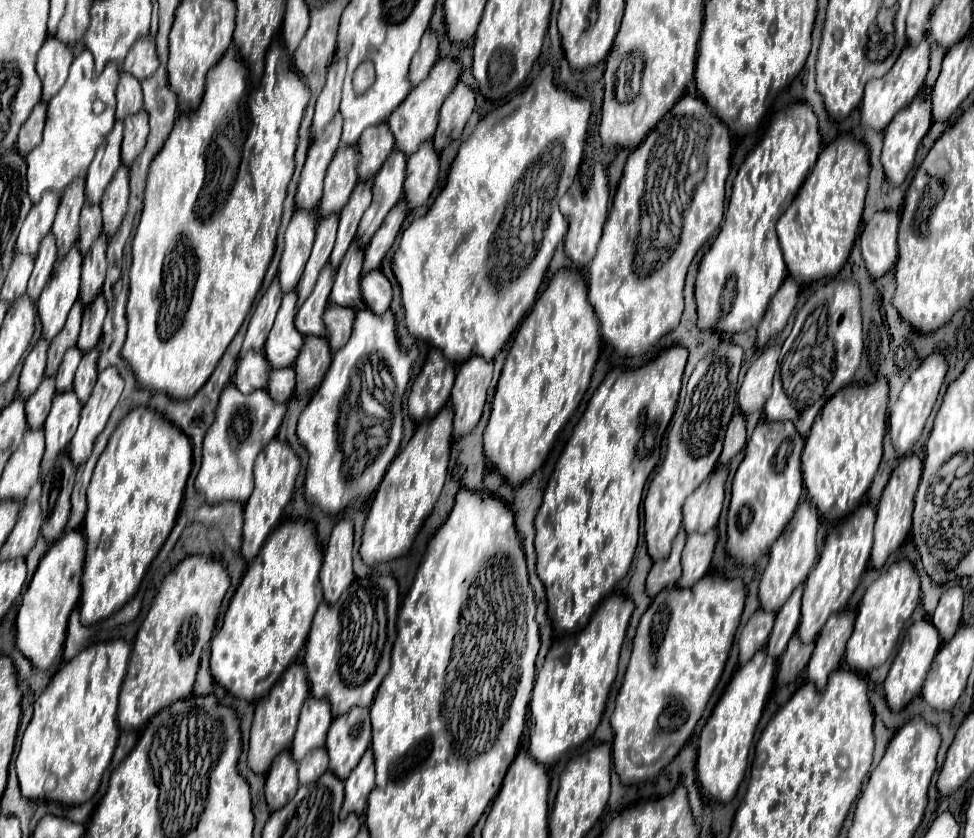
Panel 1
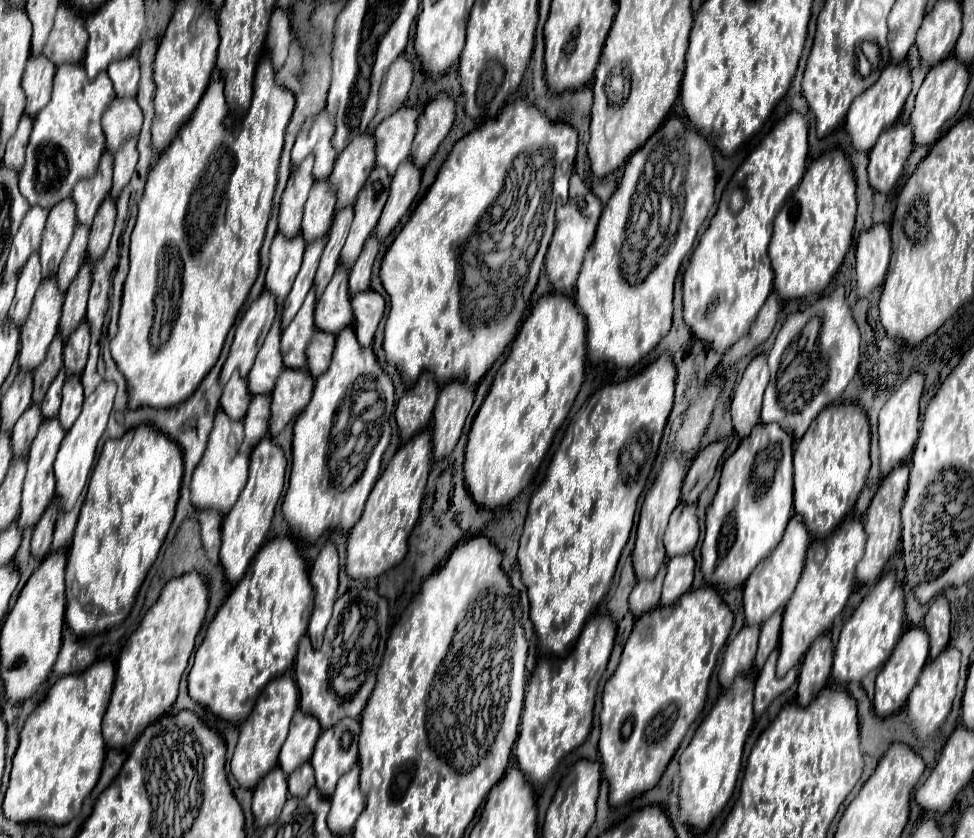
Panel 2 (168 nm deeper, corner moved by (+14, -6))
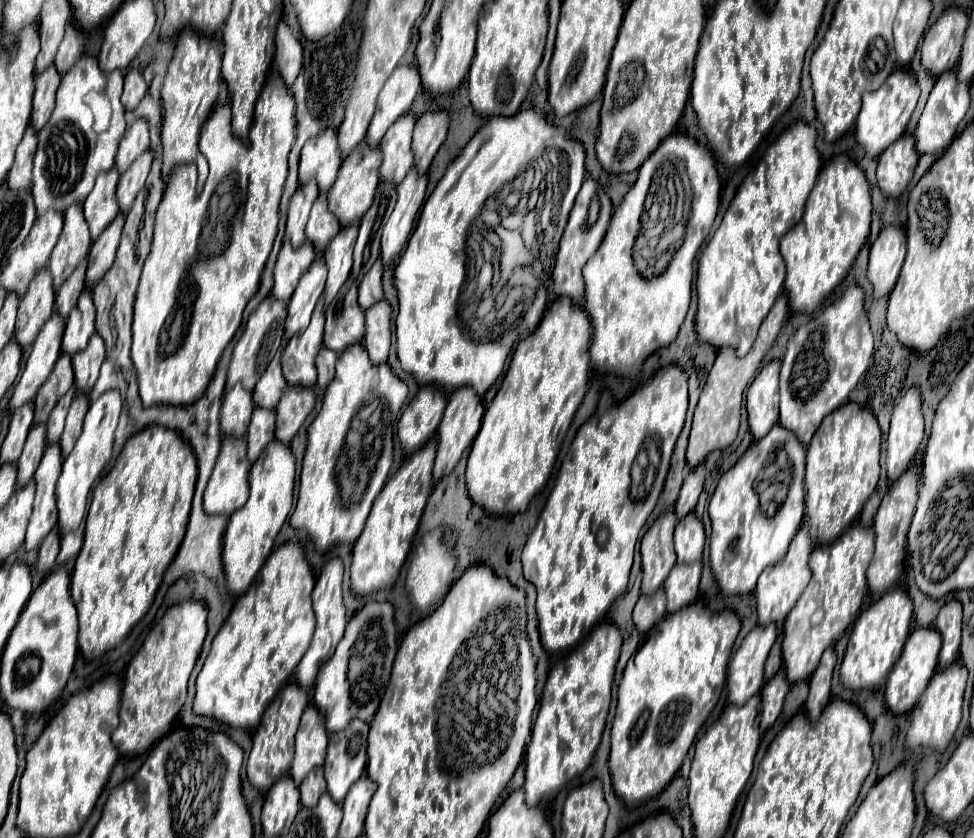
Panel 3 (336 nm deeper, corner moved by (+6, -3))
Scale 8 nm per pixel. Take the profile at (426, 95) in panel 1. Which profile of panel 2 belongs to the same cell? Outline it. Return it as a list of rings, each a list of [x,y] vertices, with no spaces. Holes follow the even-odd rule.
[[[402,106],[374,132],[376,166],[386,168],[390,176],[394,176],[396,168],[410,156],[410,146],[416,136],[416,120],[420,114],[420,106]]]

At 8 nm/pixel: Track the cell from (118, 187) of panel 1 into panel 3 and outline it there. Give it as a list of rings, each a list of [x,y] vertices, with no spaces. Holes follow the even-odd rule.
[[[116,217],[110,227],[106,227],[100,237],[92,243],[90,253],[88,253],[88,273],[86,273],[86,285],[96,285],[104,273],[110,269],[116,257],[116,249],[120,243],[120,233],[122,233],[124,217]]]

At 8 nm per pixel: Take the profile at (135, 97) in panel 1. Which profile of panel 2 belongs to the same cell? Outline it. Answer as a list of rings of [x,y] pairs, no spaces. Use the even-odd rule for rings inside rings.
[[[114,100],[104,118],[106,150],[114,154],[128,138],[138,136],[142,130],[142,110],[136,100]]]

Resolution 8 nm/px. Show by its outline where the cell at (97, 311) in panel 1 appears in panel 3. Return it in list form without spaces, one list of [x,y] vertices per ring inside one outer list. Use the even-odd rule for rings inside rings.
[[[94,333],[88,341],[88,347],[76,355],[72,355],[74,367],[74,387],[78,393],[88,393],[98,379],[100,365],[104,361],[104,341],[98,333]]]

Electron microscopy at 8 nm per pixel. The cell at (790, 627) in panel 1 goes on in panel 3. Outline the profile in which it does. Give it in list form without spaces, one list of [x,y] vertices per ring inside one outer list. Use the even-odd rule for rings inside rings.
[[[778,629],[778,637],[776,637],[776,643],[772,645],[770,649],[770,655],[766,659],[766,679],[774,677],[774,673],[780,669],[782,665],[782,651],[780,651],[780,645],[782,645],[782,629]]]

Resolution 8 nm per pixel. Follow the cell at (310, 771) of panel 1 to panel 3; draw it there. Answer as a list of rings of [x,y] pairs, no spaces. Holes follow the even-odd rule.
[[[322,767],[312,769],[306,779],[300,785],[300,803],[304,807],[314,807],[318,803],[318,797],[326,791],[326,781],[324,781],[324,771]]]

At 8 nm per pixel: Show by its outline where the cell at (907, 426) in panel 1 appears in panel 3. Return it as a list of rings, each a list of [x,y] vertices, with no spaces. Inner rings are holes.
[[[910,387],[900,403],[896,405],[890,421],[888,433],[888,451],[886,451],[886,467],[888,479],[896,481],[914,459],[924,431],[924,419],[920,409],[920,393],[918,387]]]

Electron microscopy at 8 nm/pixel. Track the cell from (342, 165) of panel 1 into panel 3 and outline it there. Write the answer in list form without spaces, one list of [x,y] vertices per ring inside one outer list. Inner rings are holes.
[[[318,195],[306,225],[306,237],[310,243],[314,243],[316,253],[322,253],[326,245],[336,237],[338,231],[340,231],[340,223],[338,223],[338,217],[330,213],[326,205],[326,195]]]

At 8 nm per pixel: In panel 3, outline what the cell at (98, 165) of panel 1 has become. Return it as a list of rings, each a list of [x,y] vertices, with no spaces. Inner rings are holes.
[[[112,167],[106,173],[96,177],[96,185],[84,201],[84,217],[90,227],[92,241],[110,225],[110,221],[118,215],[118,201],[116,201],[116,187],[118,187],[120,173]]]

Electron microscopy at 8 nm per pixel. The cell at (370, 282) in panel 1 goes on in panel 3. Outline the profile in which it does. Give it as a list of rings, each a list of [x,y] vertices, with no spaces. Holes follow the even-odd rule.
[[[378,301],[378,305],[372,305],[366,311],[366,337],[364,337],[364,349],[370,355],[370,361],[374,365],[386,363],[388,351],[390,351],[390,335],[392,335],[392,309],[386,301]]]

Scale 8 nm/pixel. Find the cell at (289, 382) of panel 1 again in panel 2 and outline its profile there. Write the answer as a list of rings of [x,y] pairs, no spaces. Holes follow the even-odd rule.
[[[252,396],[250,408],[244,416],[246,436],[244,442],[240,444],[240,452],[254,448],[268,434],[268,422],[270,422],[270,396]]]

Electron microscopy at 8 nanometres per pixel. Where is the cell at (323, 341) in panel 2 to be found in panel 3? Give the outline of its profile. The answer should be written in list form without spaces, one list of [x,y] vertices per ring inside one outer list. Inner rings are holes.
[[[322,347],[318,357],[316,357],[316,369],[318,369],[318,387],[326,389],[326,385],[332,381],[334,377],[334,365],[338,361],[338,353],[334,353],[332,349]]]

